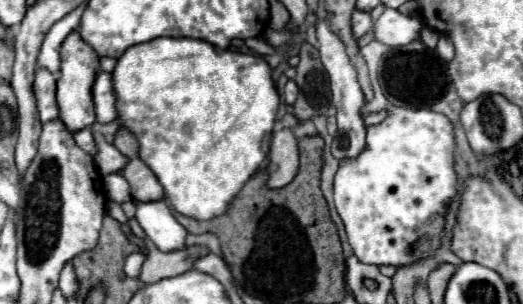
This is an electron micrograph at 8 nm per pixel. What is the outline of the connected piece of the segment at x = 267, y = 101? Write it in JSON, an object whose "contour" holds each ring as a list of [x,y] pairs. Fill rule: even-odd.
{"contour":[[[156,38],[144,44],[136,44],[128,48],[120,58],[118,64],[112,72],[114,78],[114,90],[116,90],[116,106],[118,106],[118,118],[120,124],[130,128],[132,134],[138,138],[140,144],[140,158],[148,164],[148,168],[156,174],[158,182],[164,186],[164,192],[168,194],[172,206],[176,212],[182,216],[194,218],[194,220],[210,220],[216,216],[222,216],[230,202],[236,198],[236,194],[242,190],[242,186],[248,182],[248,178],[262,166],[266,158],[266,148],[264,148],[264,136],[274,128],[276,122],[276,112],[278,112],[278,92],[272,84],[270,76],[270,66],[252,54],[240,54],[240,52],[230,52],[230,50],[218,50],[212,44],[204,40],[192,40],[192,38]]]}

